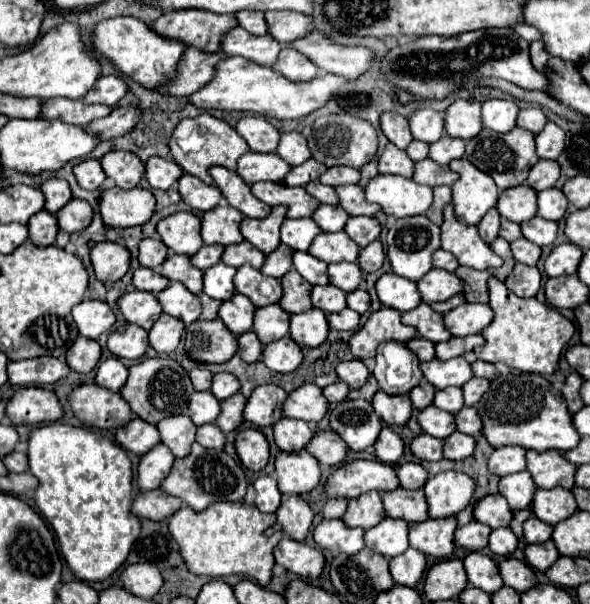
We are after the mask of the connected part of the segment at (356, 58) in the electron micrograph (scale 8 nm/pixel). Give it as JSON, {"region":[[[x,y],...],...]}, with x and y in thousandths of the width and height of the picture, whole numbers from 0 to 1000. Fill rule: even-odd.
{"region":[[[531,50],[527,60],[517,60],[514,66],[507,66],[507,73],[493,76],[527,96],[544,116],[588,126],[592,132],[622,123],[632,106],[632,86],[625,79],[568,73],[558,60],[544,56],[541,50]]]}

